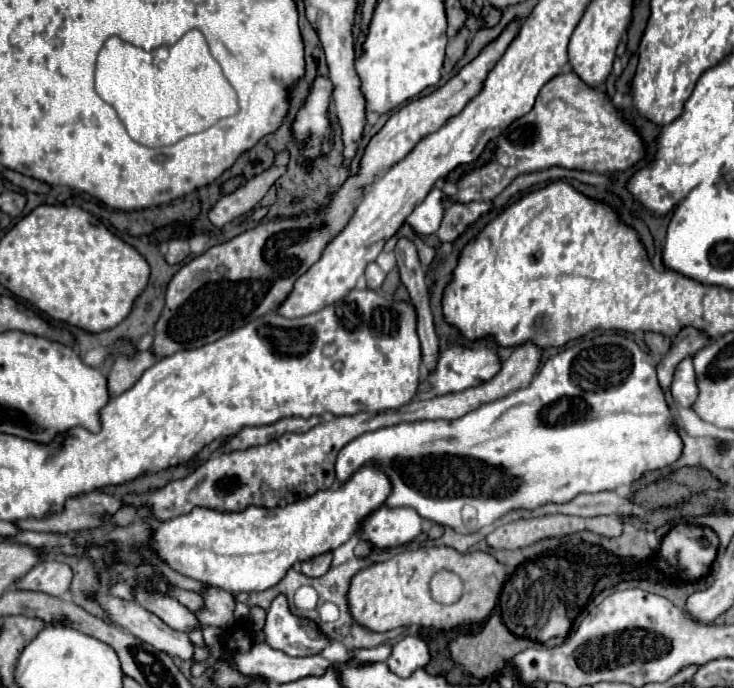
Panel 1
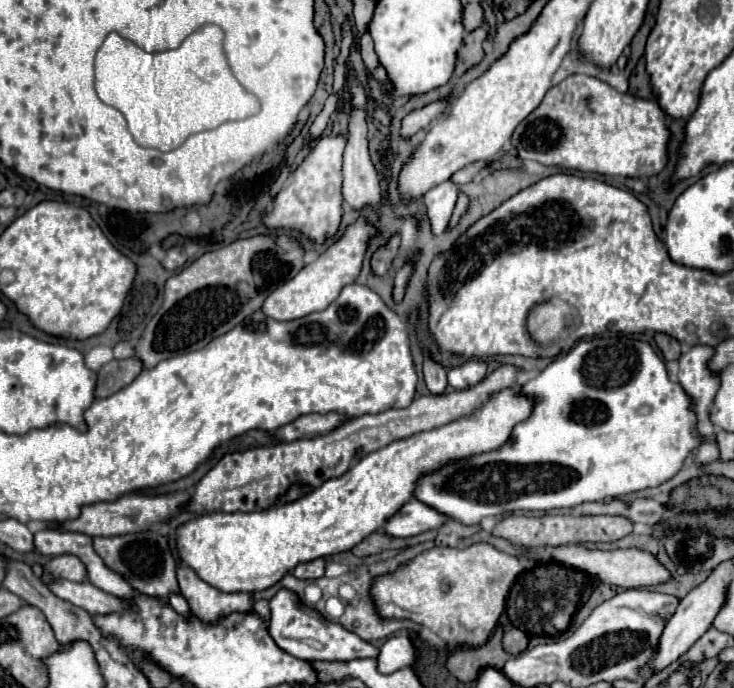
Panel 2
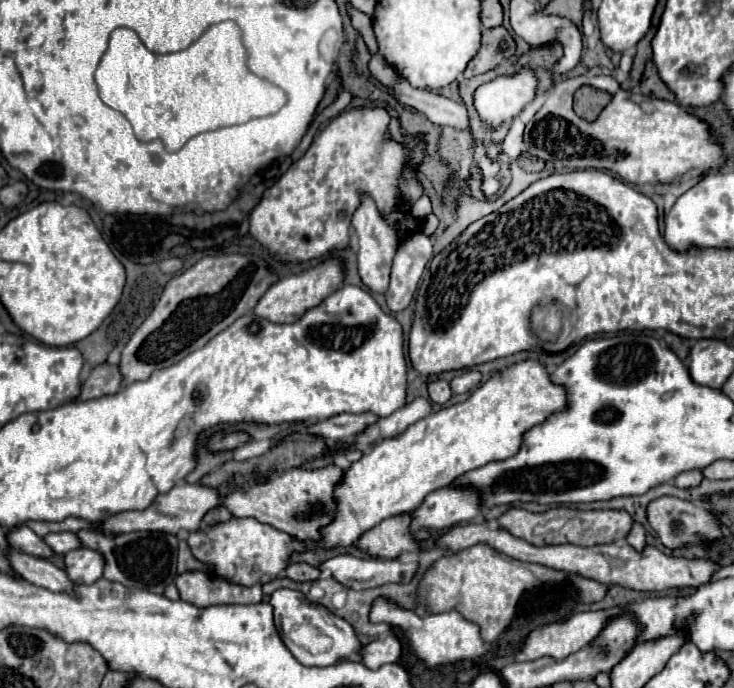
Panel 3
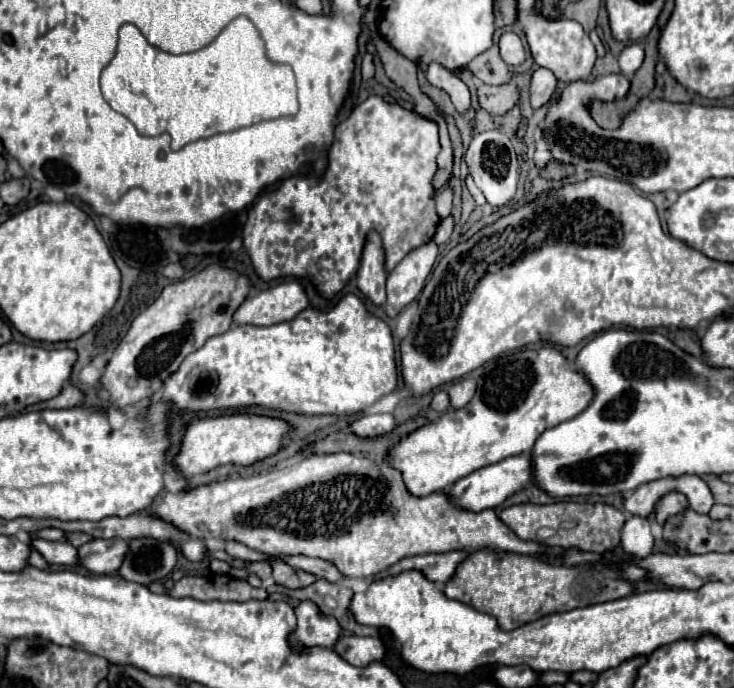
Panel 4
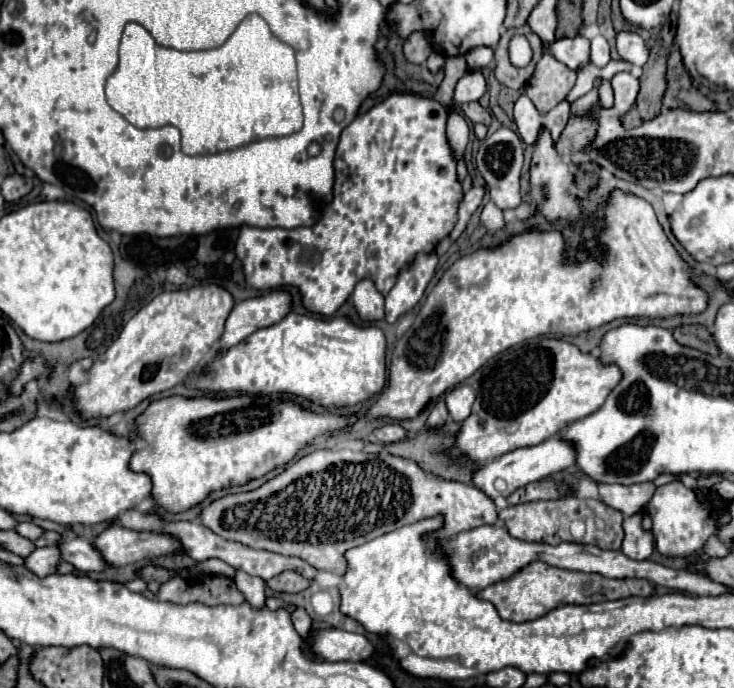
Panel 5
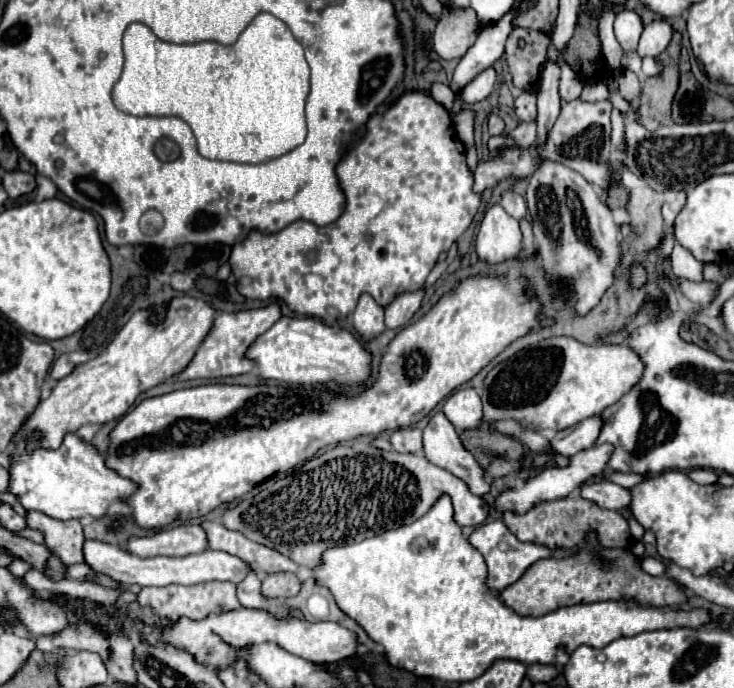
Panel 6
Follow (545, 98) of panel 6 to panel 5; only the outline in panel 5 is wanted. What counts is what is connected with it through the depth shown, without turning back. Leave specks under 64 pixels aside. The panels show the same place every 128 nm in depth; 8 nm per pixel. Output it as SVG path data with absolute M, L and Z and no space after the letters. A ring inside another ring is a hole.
M548 130L542 132L540 140L534 144L534 154L532 154L532 166L530 166L530 196L536 202L536 208L550 220L556 222L558 218L566 218L570 222L576 220L580 214L580 208L576 204L576 194L570 192L570 186L574 184L574 172L570 164L564 164L558 158L558 152L552 144L552 138Z

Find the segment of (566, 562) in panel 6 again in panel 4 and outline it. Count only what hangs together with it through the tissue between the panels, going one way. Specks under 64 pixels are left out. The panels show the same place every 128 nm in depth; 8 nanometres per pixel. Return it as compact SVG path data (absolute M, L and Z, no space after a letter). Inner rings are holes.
M474 550L458 566L454 576L446 582L444 594L452 600L472 604L478 612L490 614L498 620L500 630L510 632L522 624L534 622L554 612L566 612L600 602L620 600L632 594L632 586L604 570L586 566L550 564L536 556L522 556L502 550Z

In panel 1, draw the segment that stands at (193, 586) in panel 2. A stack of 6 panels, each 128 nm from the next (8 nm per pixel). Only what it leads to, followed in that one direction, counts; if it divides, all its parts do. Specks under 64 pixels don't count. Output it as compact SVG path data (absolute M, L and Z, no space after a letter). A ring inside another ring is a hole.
M214 586L206 588L202 596L204 596L204 612L196 612L202 626L230 628L234 624L234 606L236 606L234 596Z

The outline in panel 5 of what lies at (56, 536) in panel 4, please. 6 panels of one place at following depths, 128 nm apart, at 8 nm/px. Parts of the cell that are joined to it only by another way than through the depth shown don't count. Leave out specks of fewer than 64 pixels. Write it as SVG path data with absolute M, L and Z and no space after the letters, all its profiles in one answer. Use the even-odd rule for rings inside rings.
M22 522L22 524L16 526L16 532L20 536L24 536L24 538L28 538L28 540L34 542L34 540L38 540L44 534L44 528L40 528L40 526L32 524L32 522Z

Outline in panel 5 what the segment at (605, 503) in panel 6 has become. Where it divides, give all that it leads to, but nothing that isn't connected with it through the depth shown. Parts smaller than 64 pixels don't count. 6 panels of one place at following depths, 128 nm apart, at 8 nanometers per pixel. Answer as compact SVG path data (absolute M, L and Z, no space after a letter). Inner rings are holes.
M652 482L646 484L634 484L634 486L622 486L622 484L600 484L602 500L624 512L626 516L632 516L636 512L646 512L648 500L654 496L656 486Z

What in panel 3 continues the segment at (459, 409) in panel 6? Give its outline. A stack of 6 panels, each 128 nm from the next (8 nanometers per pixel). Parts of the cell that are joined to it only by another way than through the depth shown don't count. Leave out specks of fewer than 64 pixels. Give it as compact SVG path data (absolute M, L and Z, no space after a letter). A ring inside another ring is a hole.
M468 370L468 372L464 372L464 374L456 376L456 378L452 378L450 386L452 386L452 392L464 394L464 392L476 388L476 386L480 384L480 380L482 380L482 374L480 374L478 370Z

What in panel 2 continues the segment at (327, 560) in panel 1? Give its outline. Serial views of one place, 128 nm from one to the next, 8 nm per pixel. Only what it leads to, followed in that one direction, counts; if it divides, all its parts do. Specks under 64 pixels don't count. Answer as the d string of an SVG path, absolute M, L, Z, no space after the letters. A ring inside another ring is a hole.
M318 558L318 560L312 560L312 562L298 564L292 574L296 578L302 578L302 580L316 580L324 574L324 566L326 566L326 558Z

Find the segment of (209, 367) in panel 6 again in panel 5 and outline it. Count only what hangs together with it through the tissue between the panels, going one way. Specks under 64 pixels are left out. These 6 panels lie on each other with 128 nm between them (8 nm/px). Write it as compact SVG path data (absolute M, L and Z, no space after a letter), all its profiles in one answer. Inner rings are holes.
M272 290L268 294L238 302L226 320L226 330L220 338L220 350L228 350L240 344L252 332L280 322L290 308L292 296L286 290Z

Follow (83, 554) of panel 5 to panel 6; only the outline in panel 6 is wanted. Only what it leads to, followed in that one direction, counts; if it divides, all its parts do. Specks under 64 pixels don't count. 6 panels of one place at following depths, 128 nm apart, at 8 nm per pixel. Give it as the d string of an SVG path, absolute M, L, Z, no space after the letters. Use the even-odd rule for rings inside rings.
M86 540L84 548L84 562L100 574L106 574L122 584L140 584L140 586L168 586L168 584L198 584L208 580L244 580L244 576L250 572L250 568L236 560L236 556L228 556L228 552L216 552L216 550L204 550L200 554L190 554L182 558L168 558L168 556L154 556L154 558L140 558L140 556L128 556L118 546L100 542L100 540Z

